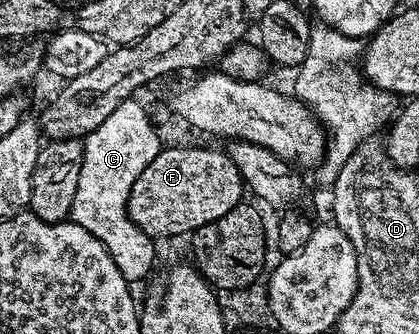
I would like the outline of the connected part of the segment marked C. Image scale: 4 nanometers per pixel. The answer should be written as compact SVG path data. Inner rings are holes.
M138 100L121 102L100 128L86 135L80 184L76 184L76 200L70 209L70 218L104 244L116 268L120 268L131 284L137 284L153 268L156 242L128 216L126 205L132 184L136 184L136 176L152 164L160 149L158 134L145 108L134 101Z

